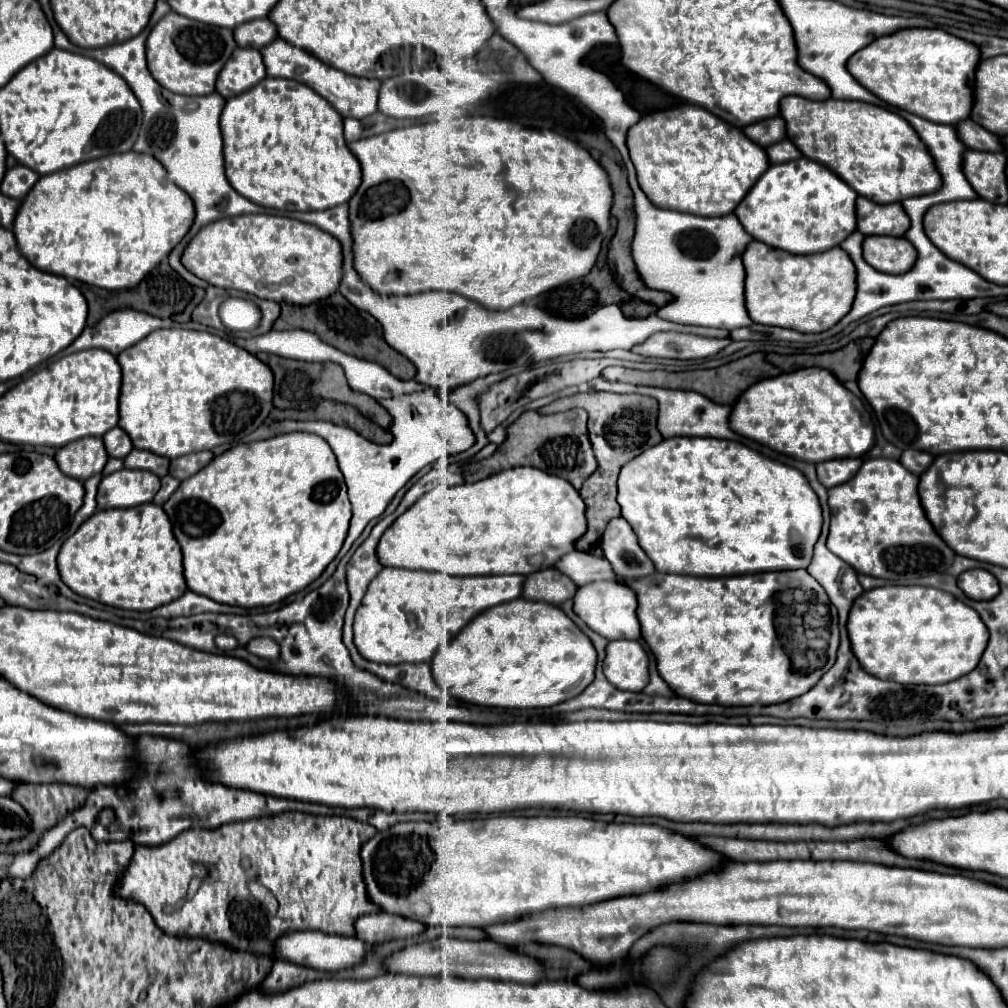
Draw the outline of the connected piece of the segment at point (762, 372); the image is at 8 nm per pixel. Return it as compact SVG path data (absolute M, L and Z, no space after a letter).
M752 353L748 357L742 357L738 361L732 361L728 365L722 365L718 369L698 369L698 371L684 371L684 373L668 373L668 371L634 371L626 367L608 367L602 371L602 377L606 381L620 381L620 383L632 383L632 385L650 385L650 387L664 387L664 389L680 389L680 391L696 391L708 399L712 399L718 405L732 405L750 385L756 381L768 379L778 375L780 369L774 367L764 359L764 353Z

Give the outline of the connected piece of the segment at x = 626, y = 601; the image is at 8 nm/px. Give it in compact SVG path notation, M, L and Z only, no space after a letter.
M592 581L576 589L574 613L598 635L612 639L640 639L640 623L636 619L636 595L634 591L618 581Z

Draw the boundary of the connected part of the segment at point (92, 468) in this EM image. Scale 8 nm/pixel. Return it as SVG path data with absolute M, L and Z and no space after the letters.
M100 437L94 439L78 439L60 447L54 455L58 467L74 479L86 481L88 477L100 473L108 461L108 453Z

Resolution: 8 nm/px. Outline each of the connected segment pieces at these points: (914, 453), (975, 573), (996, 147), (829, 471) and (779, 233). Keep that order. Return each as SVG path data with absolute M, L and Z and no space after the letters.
M906 449L900 457L900 463L914 475L922 475L922 471L926 471L926 467L930 467L932 461L934 457L930 453L918 449Z
M970 569L960 573L958 587L964 591L968 599L974 599L974 601L990 601L1000 591L994 575L984 569Z
M964 119L964 121L956 123L954 129L958 133L958 139L962 143L966 143L968 149L976 149L976 151L1002 151L1000 139L996 135L990 135L990 131L986 131L984 127L974 123L972 119Z
M832 459L832 461L818 463L816 465L818 479L826 489L830 489L834 485L842 485L848 479L852 479L860 469L860 465L862 465L862 459Z
M800 157L790 163L770 165L766 173L762 173L758 183L754 183L754 187L748 191L746 199L742 199L742 203L734 209L734 215L738 217L746 233L752 235L754 239L794 255L810 255L838 247L842 239L846 239L856 229L856 211L854 211L856 197L858 195L854 193L854 189L846 187L846 183L842 183L838 175L828 171L828 167L822 167L820 163Z

